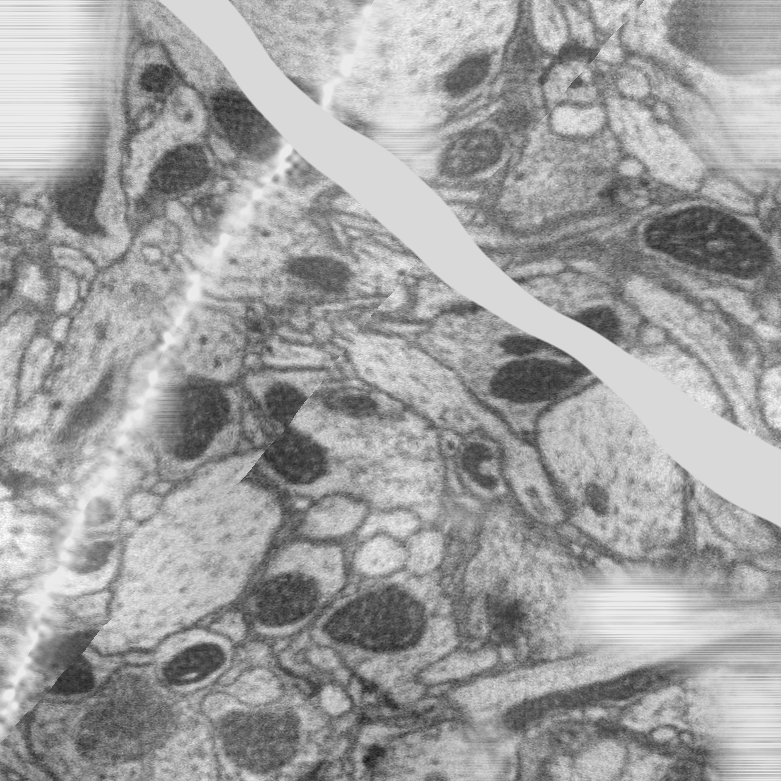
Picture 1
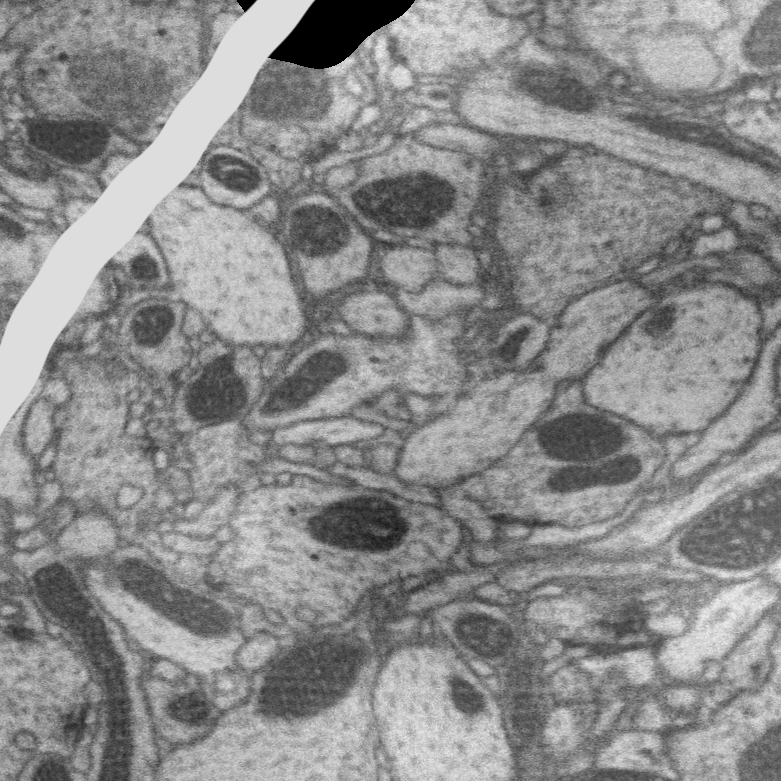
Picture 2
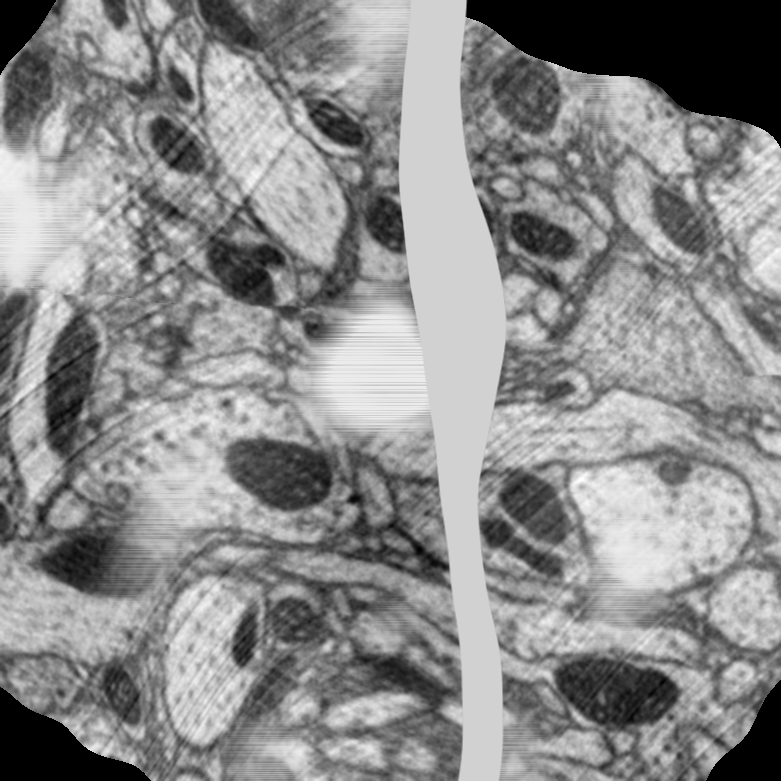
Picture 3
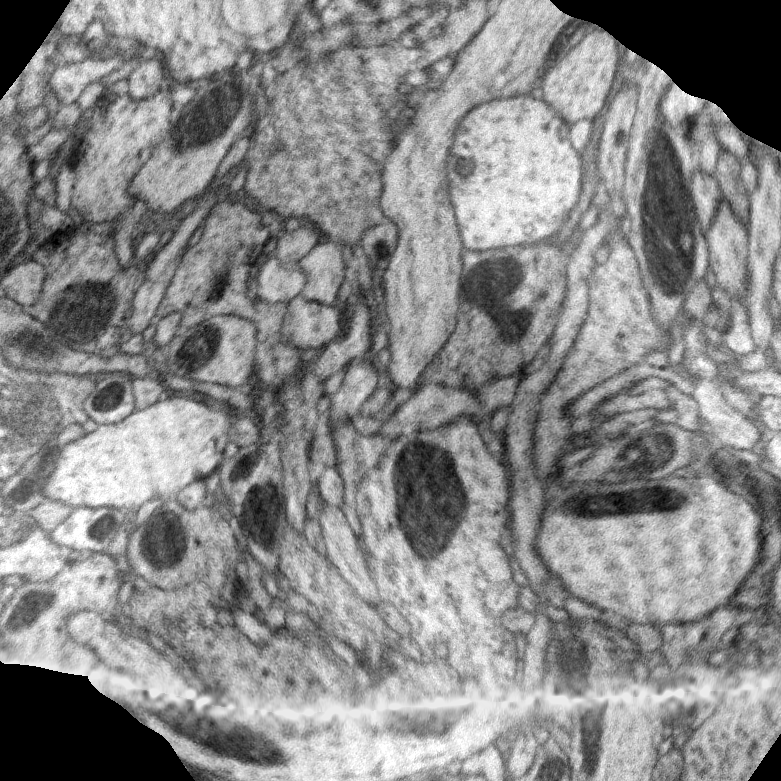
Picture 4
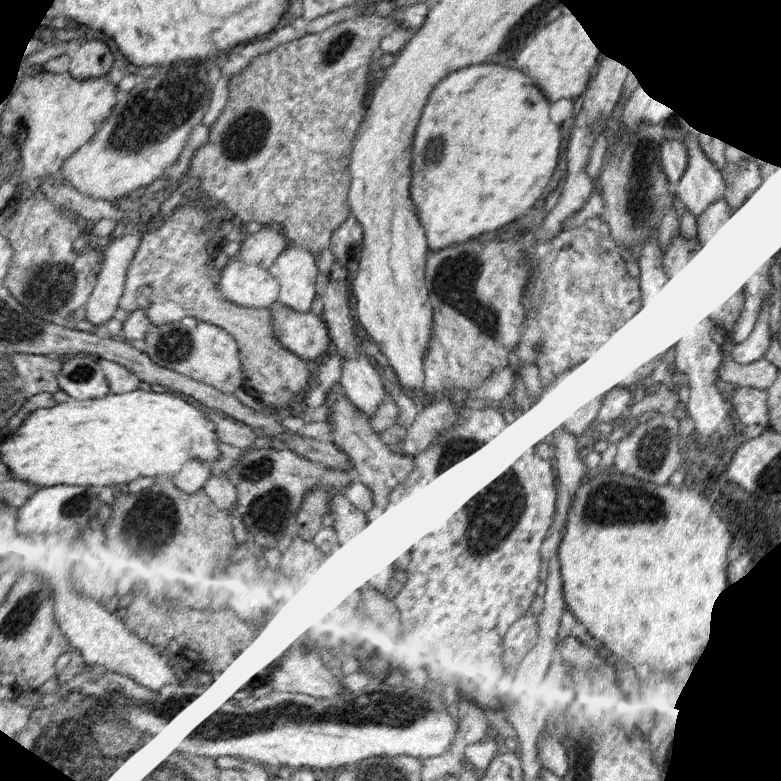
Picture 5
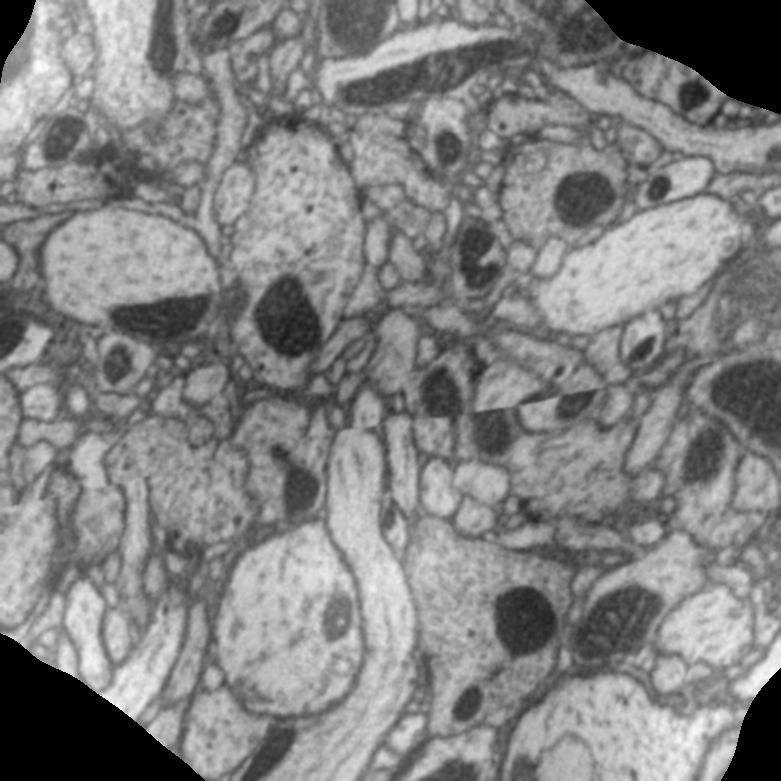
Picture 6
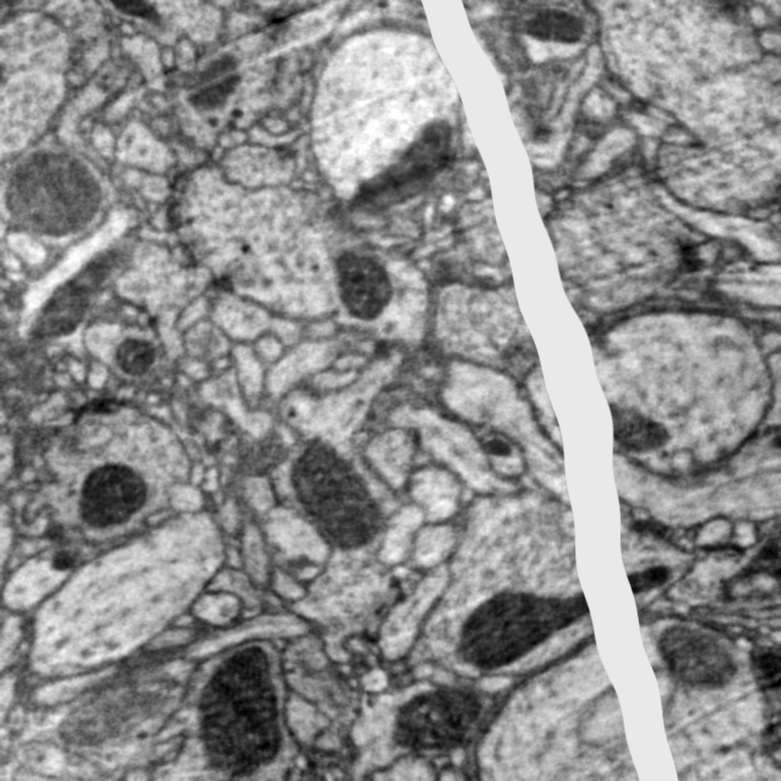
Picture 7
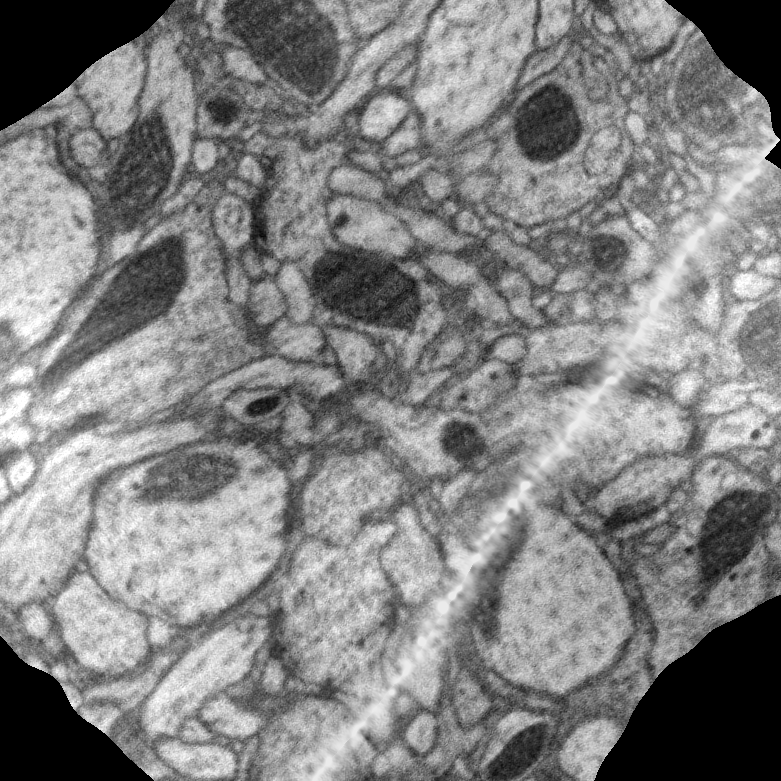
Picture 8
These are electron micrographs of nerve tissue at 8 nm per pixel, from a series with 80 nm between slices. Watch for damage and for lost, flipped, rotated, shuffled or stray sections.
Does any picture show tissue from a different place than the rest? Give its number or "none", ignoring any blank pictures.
none

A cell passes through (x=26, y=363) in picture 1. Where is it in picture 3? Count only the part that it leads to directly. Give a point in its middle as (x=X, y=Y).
(x=56, y=125)

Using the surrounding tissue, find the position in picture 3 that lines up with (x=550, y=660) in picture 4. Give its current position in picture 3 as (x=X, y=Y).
(x=112, y=547)

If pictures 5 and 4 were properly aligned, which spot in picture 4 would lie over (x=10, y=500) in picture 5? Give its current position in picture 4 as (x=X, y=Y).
(x=32, y=526)

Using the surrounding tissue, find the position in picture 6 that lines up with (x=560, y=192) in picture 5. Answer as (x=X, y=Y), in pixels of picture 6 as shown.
(x=212, y=589)

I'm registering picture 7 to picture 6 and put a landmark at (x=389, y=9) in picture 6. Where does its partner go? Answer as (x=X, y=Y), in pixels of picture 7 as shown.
(x=37, y=229)

